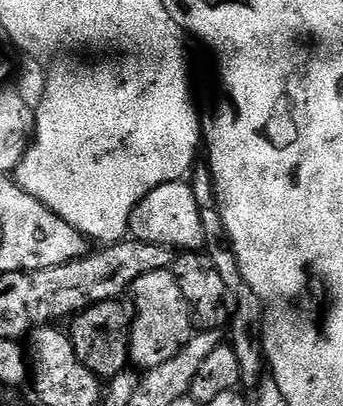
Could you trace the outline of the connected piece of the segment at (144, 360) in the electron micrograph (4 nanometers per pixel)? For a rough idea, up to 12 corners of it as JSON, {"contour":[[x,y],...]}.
{"contour":[[172,270],[139,277],[129,358],[141,373],[195,333]]}

